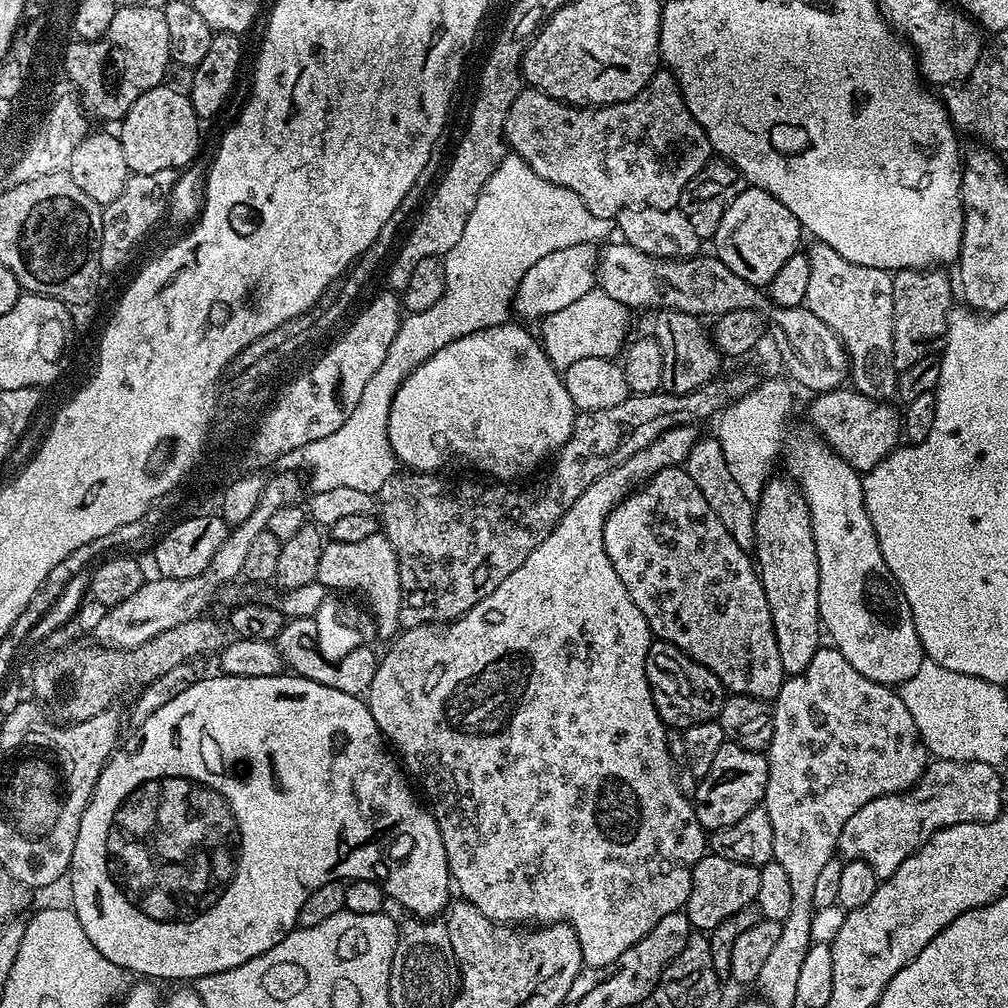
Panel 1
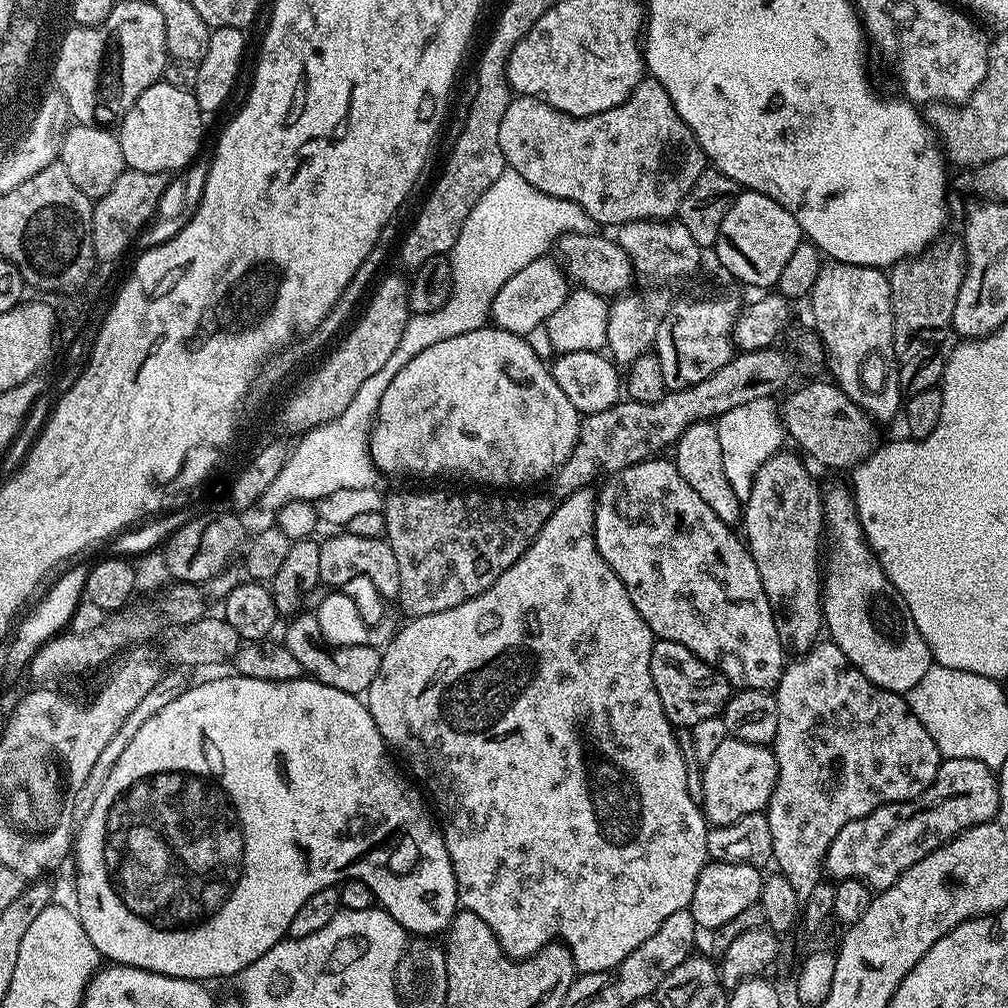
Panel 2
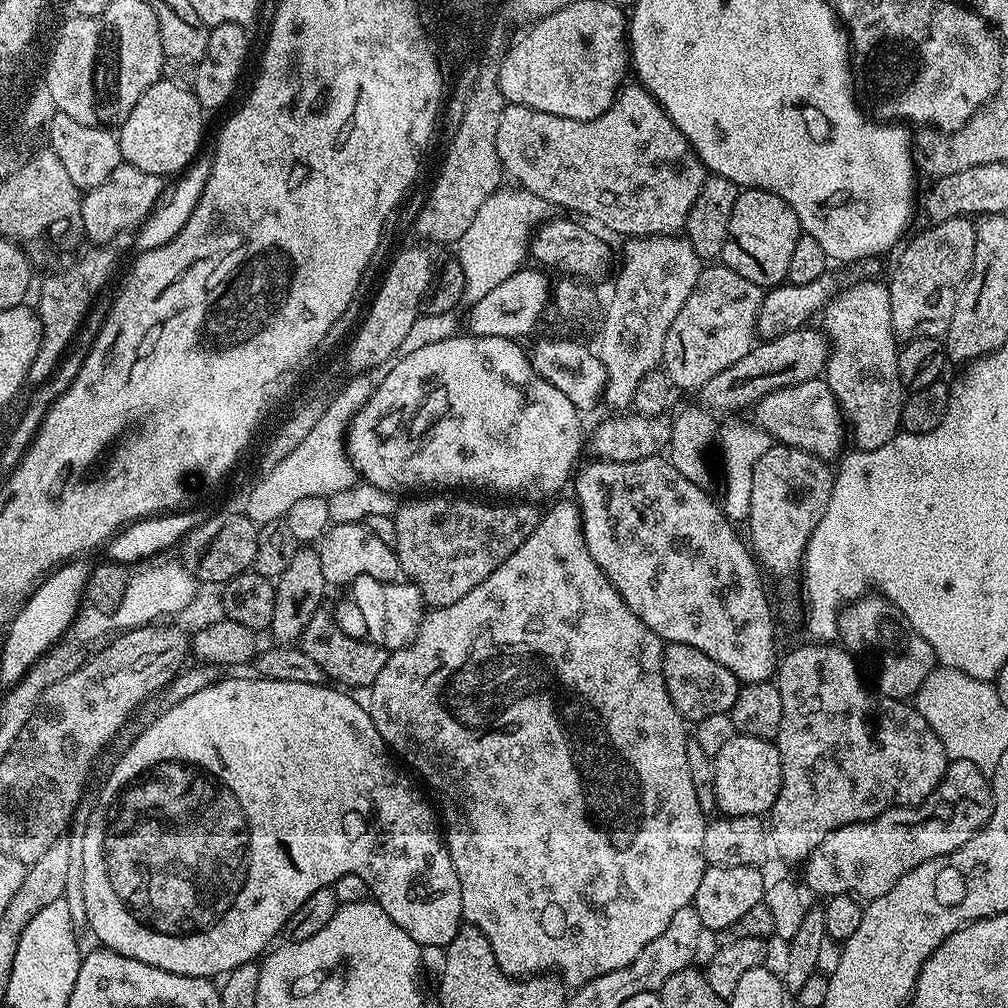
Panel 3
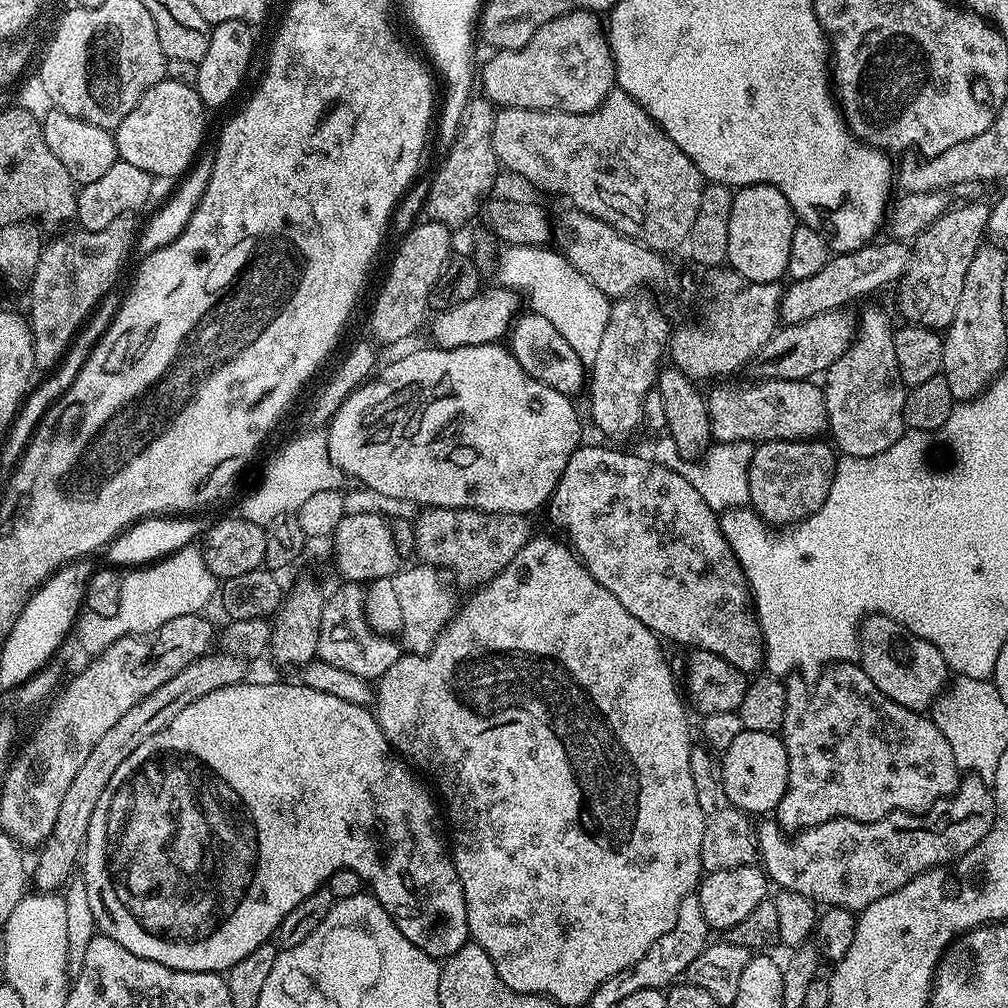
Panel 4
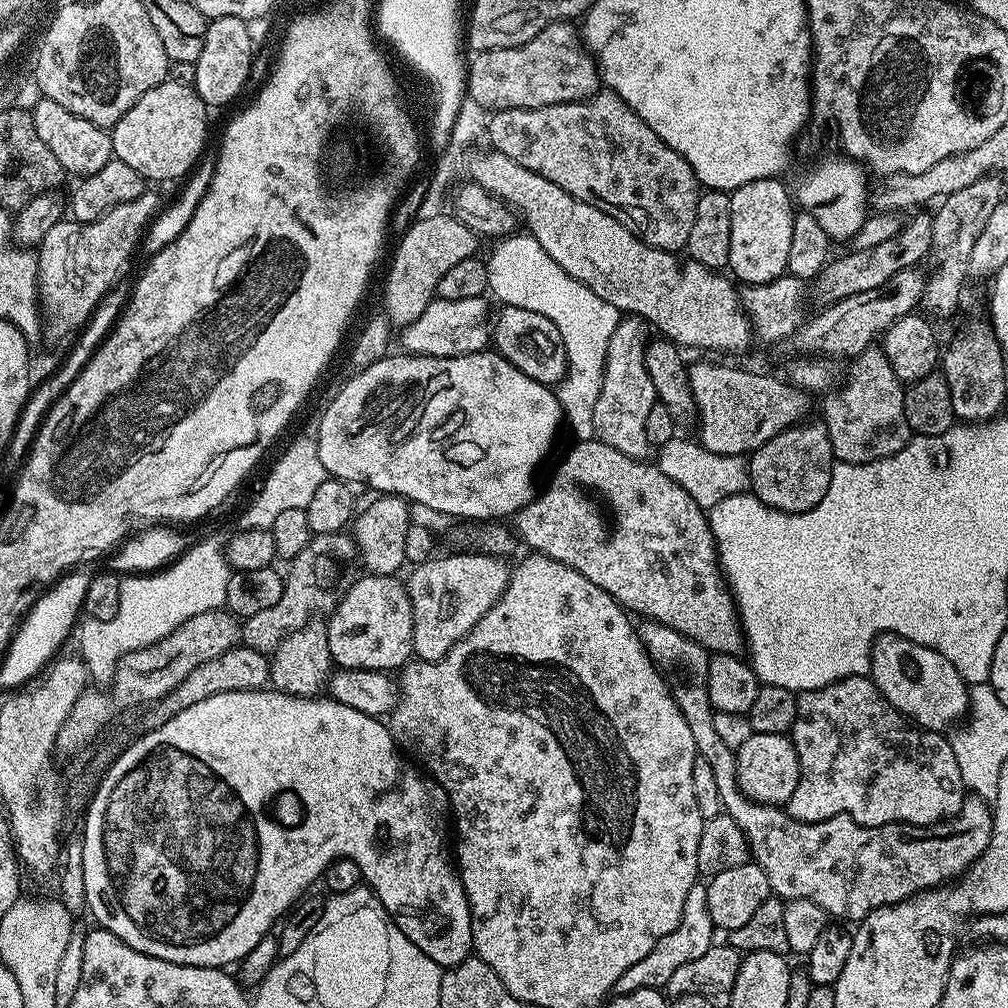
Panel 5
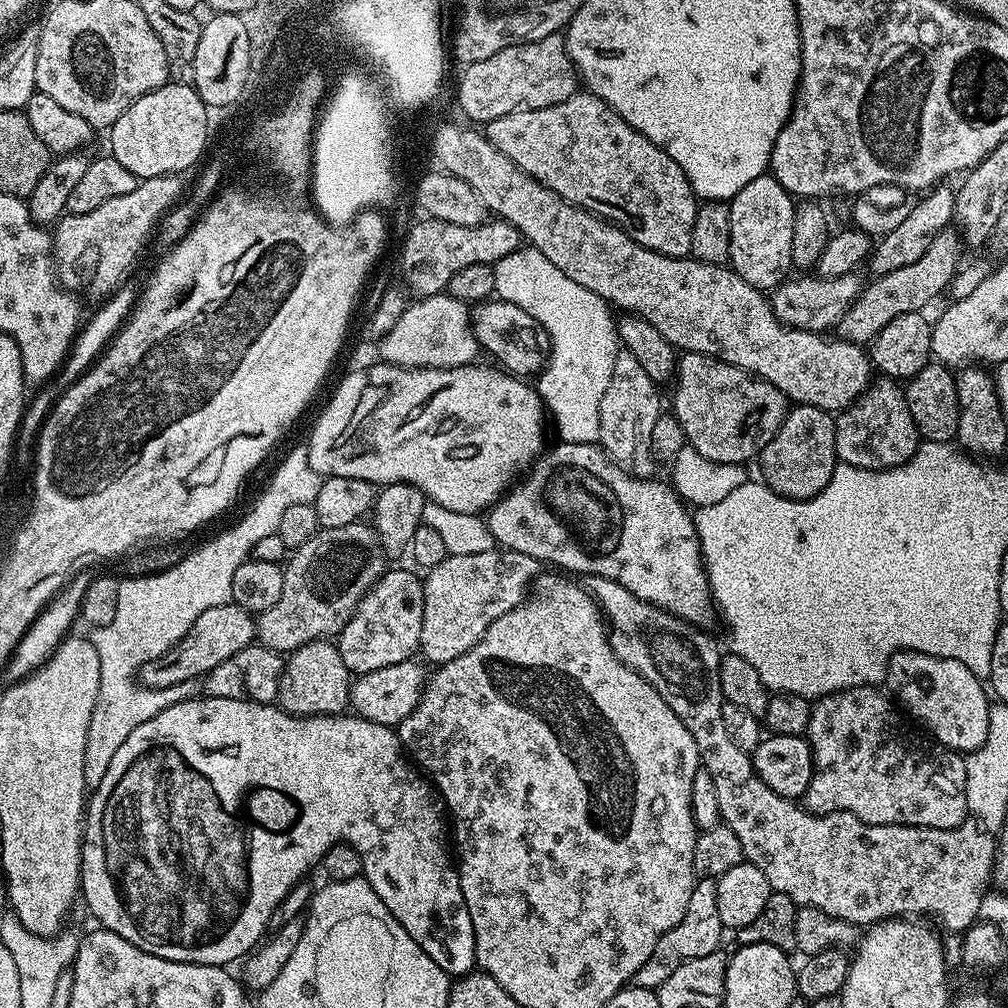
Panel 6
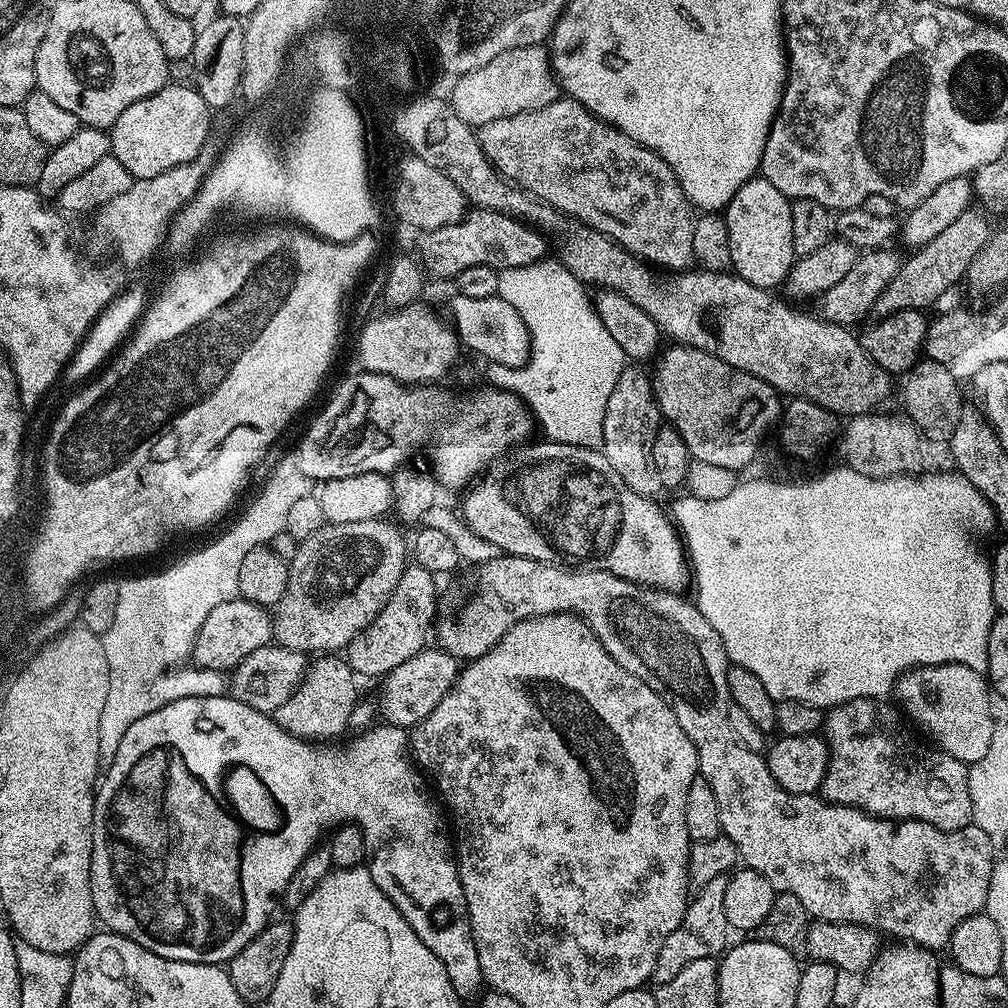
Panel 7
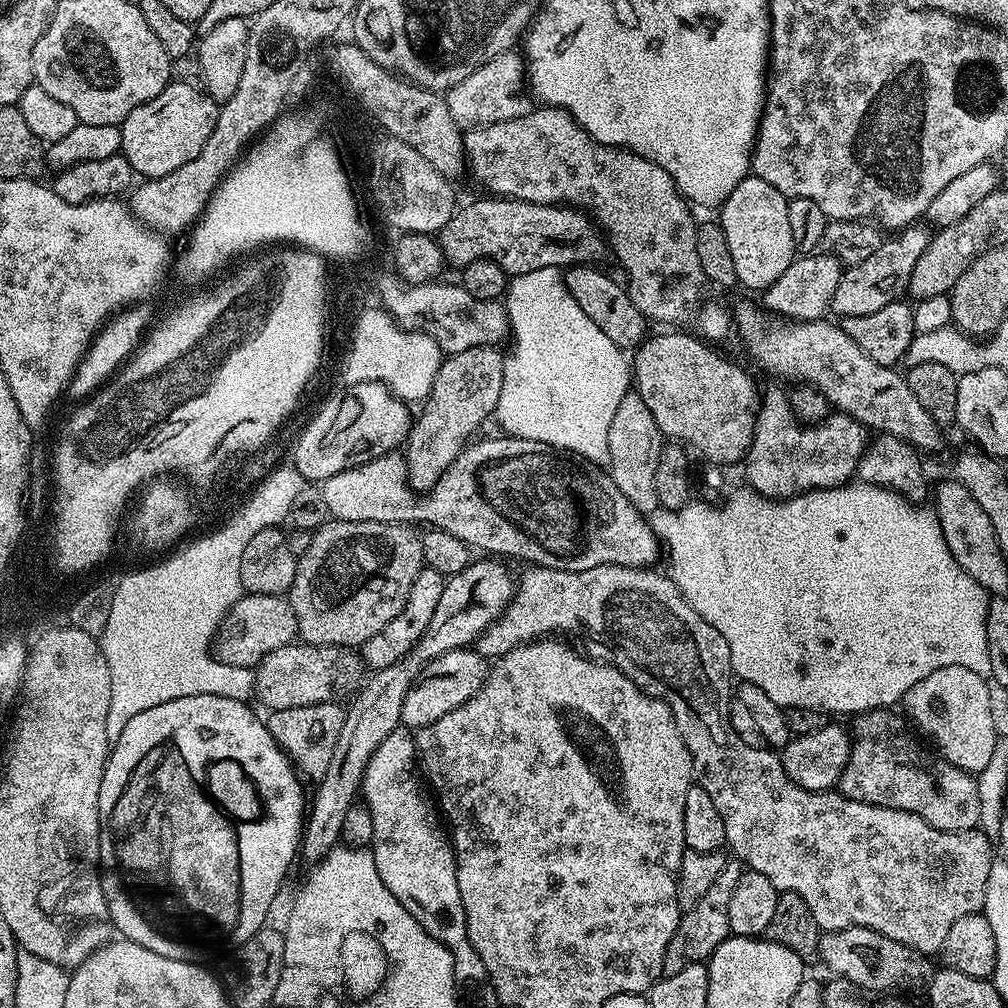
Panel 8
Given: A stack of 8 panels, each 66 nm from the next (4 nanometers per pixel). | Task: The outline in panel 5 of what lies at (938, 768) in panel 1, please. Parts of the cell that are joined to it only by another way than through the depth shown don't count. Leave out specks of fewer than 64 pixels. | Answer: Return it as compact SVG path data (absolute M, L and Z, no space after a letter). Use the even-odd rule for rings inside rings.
M645 619L643 623L639 625L638 631L641 642L644 644L645 650L649 654L649 658L656 664L656 668L660 671L661 675L670 682L673 700L677 703L678 710L681 711L682 717L685 718L687 725L690 726L691 733L694 734L697 753L704 756L706 762L710 762L710 770L714 770L714 779L718 781L718 794L724 803L723 811L730 818L734 818L734 822L738 822L739 829L741 829L742 834L746 836L751 859L764 871L766 878L768 879L769 889L771 889L777 897L783 898L785 901L809 900L818 906L822 906L822 910L827 912L829 917L835 918L837 921L845 922L844 920L852 920L851 922L859 922L882 906L897 904L903 900L908 900L911 896L916 895L917 892L925 892L928 888L938 888L947 885L949 882L963 876L964 873L967 872L968 867L986 850L986 846L992 837L992 818L994 812L985 801L979 798L965 799L964 805L960 807L960 811L957 812L955 816L938 824L930 824L927 826L918 824L883 824L877 828L867 828L864 823L854 820L850 816L835 816L829 820L815 820L813 824L805 824L803 820L793 820L783 807L775 804L760 804L757 800L749 800L748 797L740 793L740 787L736 781L736 757L733 749L728 748L722 742L722 738L718 738L718 734L714 734L714 726L712 725L712 714L714 709L712 703L708 700L708 691L706 690L706 682L708 680L708 658L710 655L708 649L703 648L698 642L686 638L686 634L678 634L678 630L674 630L665 624L660 624L657 620Z

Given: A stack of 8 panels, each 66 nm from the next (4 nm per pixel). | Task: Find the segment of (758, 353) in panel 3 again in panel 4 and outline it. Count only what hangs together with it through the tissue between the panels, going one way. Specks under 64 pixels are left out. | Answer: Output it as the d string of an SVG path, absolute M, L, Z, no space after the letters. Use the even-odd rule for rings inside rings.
M848 310L823 312L814 318L806 318L801 324L784 324L766 342L762 353L763 375L770 380L812 380L827 372L838 358L848 353L856 334L857 321Z

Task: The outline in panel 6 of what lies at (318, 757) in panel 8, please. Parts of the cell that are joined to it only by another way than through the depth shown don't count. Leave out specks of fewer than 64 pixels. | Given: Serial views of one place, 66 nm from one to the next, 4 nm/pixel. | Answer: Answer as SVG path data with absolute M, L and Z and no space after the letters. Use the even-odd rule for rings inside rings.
M331 639L311 640L310 643L294 649L287 657L284 674L280 677L279 707L291 716L335 716L349 707L348 689L350 673L346 662L342 662L339 647Z

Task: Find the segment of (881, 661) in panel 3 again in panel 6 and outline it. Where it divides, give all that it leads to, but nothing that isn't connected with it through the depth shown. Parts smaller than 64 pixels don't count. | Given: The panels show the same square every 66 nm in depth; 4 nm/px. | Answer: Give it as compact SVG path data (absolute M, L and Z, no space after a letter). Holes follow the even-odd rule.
M898 651L888 660L886 688L898 704L900 699L899 707L909 717L912 715L921 724L919 727L937 744L945 744L954 752L967 754L980 748L985 741L990 696L985 681L966 670L962 662L921 652ZM904 672L908 676L904 676Z

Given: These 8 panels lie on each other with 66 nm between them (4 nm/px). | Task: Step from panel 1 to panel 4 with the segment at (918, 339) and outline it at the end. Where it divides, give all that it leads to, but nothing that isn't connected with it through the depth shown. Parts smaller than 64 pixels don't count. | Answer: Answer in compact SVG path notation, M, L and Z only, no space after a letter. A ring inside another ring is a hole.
M960 202L957 208L949 207L911 245L908 268L898 282L900 312L908 324L933 330L950 326L954 310L958 310L958 298L962 298L966 270L970 270L970 262L988 231L989 205L976 203Z

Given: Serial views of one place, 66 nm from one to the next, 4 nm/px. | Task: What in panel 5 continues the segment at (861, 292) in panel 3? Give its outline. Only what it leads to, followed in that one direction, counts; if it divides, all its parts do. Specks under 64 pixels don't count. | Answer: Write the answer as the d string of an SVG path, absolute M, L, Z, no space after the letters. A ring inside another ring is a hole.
M871 346L862 350L862 354L849 364L852 365L848 368L848 381L845 384L843 381L827 397L829 400L825 402L824 413L822 413L833 457L841 464L869 464L882 458L890 458L898 454L898 450L906 447L910 439L906 414L903 413L905 385L894 374L894 366L890 366L883 347Z

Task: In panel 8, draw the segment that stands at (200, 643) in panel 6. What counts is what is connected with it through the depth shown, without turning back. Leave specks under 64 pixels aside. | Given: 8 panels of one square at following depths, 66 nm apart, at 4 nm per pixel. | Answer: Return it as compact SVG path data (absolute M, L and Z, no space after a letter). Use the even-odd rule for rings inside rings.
M244 594L229 610L228 615L224 617L224 623L220 626L220 631L216 633L214 656L215 659L230 666L255 669L266 654L293 643L297 636L294 610L283 595Z

